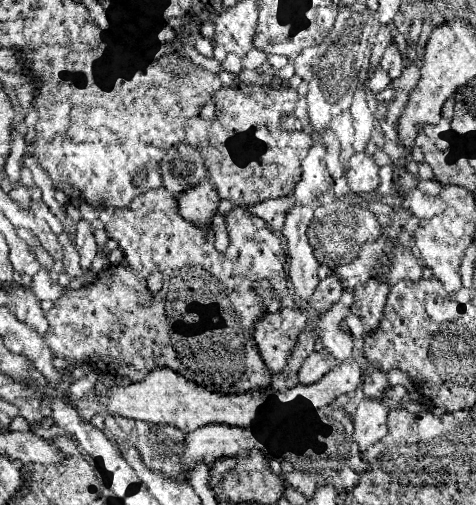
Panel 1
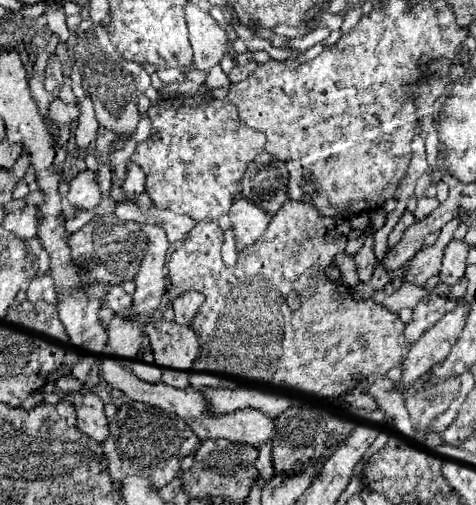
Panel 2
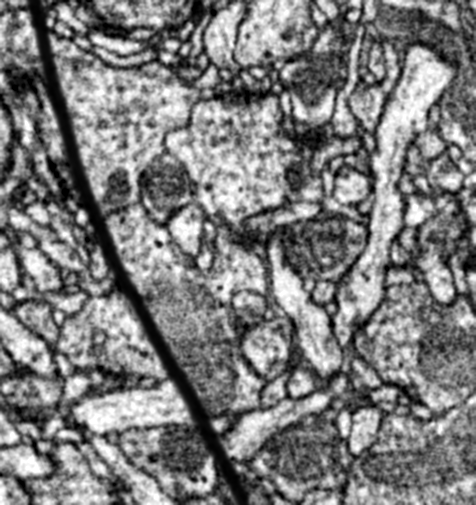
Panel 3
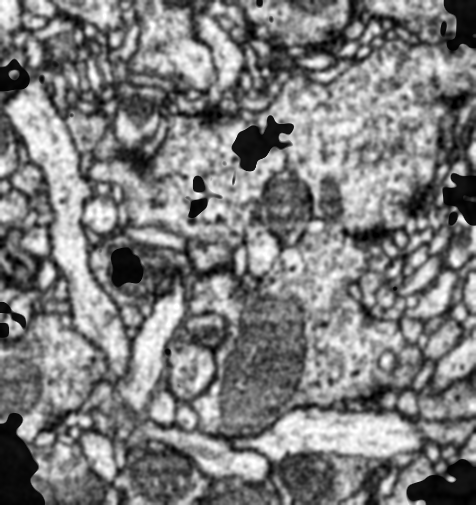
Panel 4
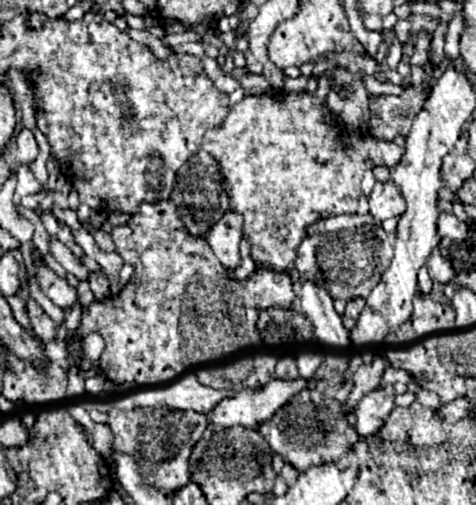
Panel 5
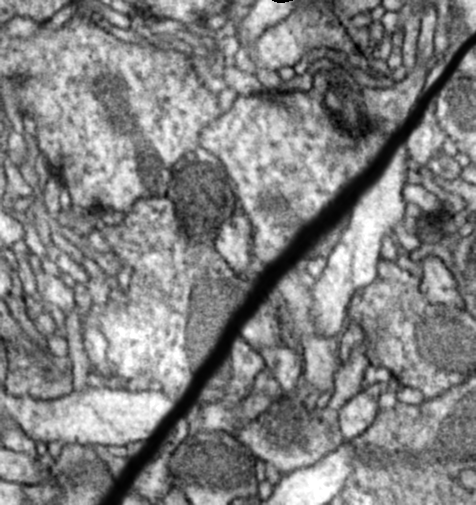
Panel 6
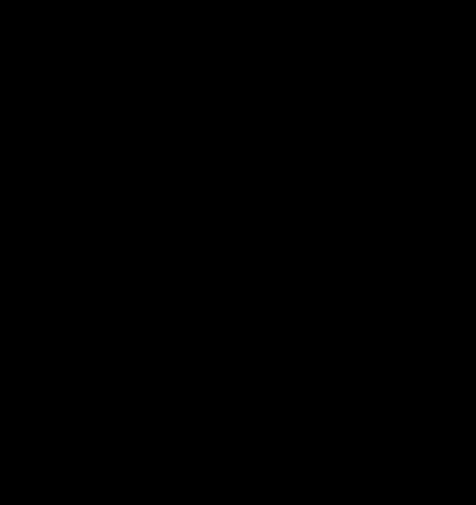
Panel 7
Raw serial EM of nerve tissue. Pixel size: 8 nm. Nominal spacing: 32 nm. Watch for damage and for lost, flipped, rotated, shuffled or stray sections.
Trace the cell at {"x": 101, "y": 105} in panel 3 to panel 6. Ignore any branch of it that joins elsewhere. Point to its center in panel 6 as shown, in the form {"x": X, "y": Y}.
{"x": 110, "y": 114}

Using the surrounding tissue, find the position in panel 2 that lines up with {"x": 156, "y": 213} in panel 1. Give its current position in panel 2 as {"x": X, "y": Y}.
{"x": 292, "y": 225}

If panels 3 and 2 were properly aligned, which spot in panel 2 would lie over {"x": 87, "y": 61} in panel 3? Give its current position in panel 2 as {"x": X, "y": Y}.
{"x": 333, "y": 53}

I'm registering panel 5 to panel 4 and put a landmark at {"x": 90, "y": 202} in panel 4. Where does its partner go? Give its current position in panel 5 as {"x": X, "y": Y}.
{"x": 395, "y": 187}

